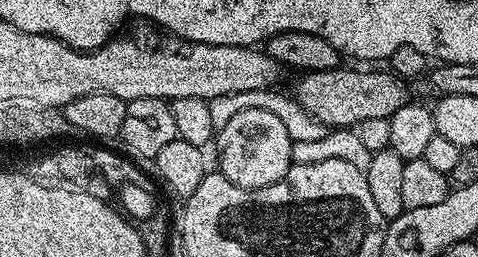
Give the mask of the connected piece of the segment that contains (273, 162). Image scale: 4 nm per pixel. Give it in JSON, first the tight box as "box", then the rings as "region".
{"box":[216,110,293,188],"region":[[[239,110],[227,126],[216,133],[217,148],[216,167],[235,186],[244,188],[262,188],[271,186],[271,182],[279,182],[283,174],[287,174],[292,160],[293,140],[287,134],[287,126],[271,110]]]}

